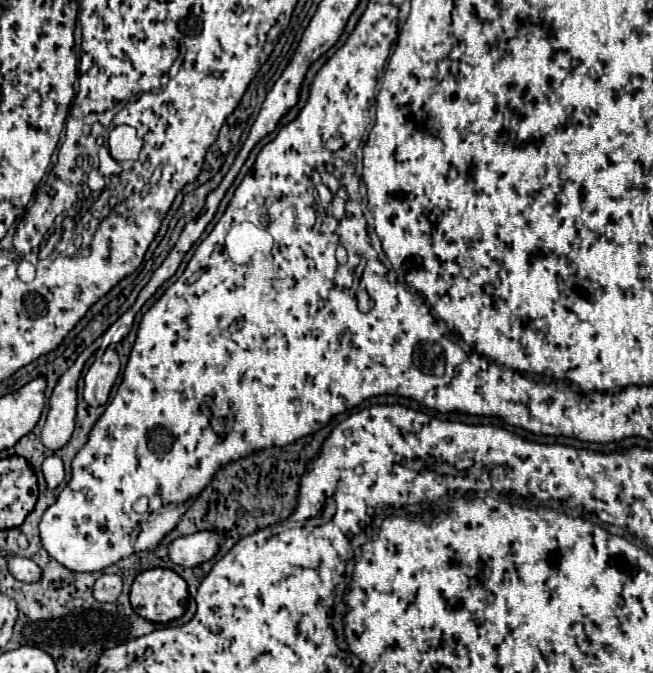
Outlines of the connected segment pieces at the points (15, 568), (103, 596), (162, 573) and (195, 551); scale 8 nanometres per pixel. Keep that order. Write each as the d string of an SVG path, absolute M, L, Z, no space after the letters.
M18 555L10 557L8 569L18 581L24 581L24 583L36 583L42 579L42 569L32 559L26 559L26 557L18 557Z
M102 575L94 583L94 599L100 603L114 603L122 591L122 579L118 575Z
M148 569L134 579L130 601L140 617L152 623L168 623L184 615L188 587L172 569Z
M198 531L194 535L186 535L176 539L170 545L170 559L184 567L196 567L204 561L210 561L224 543L222 531Z

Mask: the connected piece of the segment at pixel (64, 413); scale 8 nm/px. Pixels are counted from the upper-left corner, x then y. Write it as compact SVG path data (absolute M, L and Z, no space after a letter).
M80 357L76 363L60 377L58 385L52 391L50 397L50 411L42 429L42 443L50 451L62 449L74 431L74 421L76 421L76 383L80 379L84 365Z

